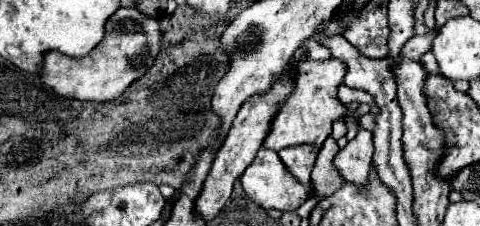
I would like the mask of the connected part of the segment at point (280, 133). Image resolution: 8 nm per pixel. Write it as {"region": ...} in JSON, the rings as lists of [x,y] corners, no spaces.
{"region":[[[335,58],[321,62],[297,62],[293,66],[295,88],[289,94],[289,98],[279,106],[277,114],[271,120],[271,128],[263,140],[263,148],[275,150],[281,162],[293,174],[293,178],[297,178],[303,184],[309,182],[309,174],[315,164],[319,146],[331,134],[331,122],[345,116],[345,108],[337,100],[337,86],[343,82],[343,76],[345,64]]]}

